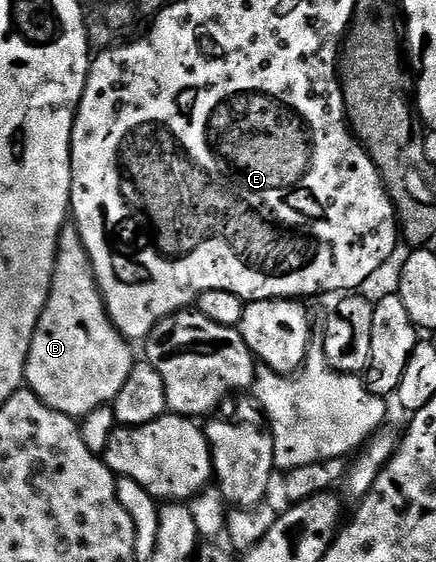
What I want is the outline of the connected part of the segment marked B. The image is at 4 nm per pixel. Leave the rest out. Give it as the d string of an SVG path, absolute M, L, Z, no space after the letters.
M64 227L55 254L51 292L27 354L26 386L54 411L82 420L98 407L114 404L121 385L129 381L129 373L137 362L136 356L131 356L131 347L107 314L107 302L99 291L95 269L79 236L79 228Z

